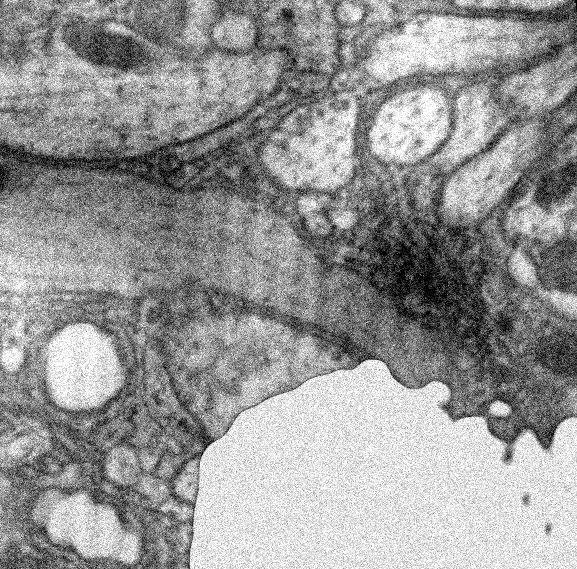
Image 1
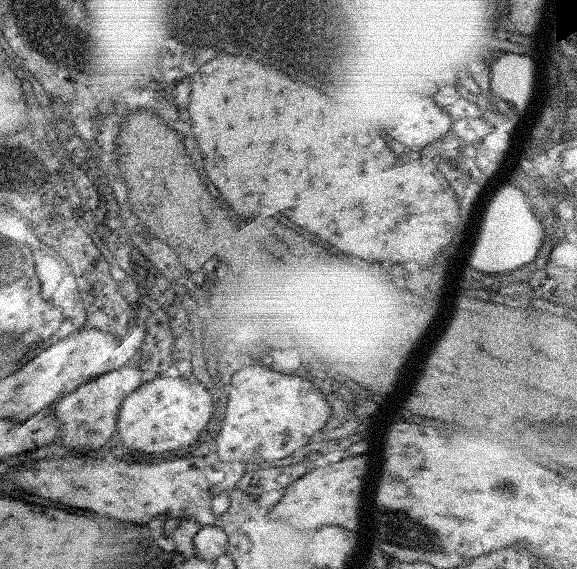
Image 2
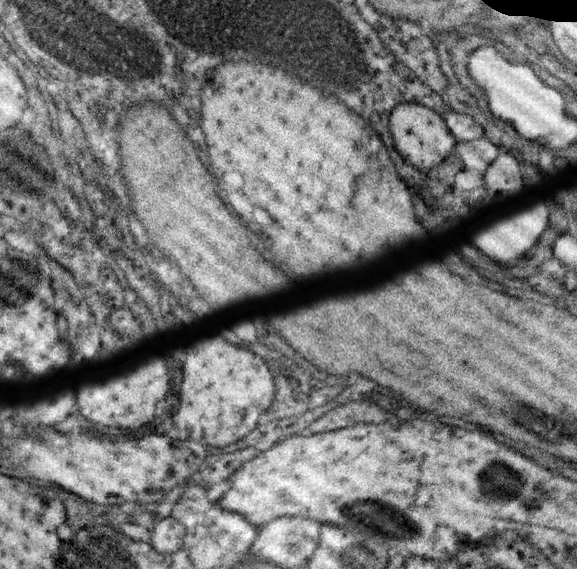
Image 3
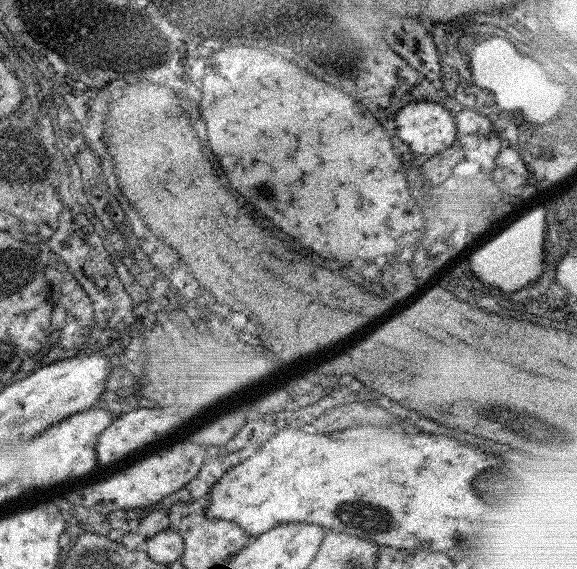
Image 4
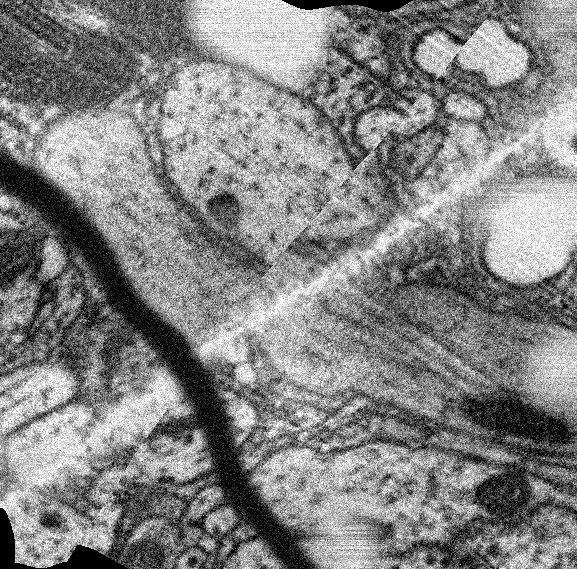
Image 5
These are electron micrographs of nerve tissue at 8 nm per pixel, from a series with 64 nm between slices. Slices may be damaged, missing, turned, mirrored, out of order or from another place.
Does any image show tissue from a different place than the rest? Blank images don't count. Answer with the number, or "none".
none

